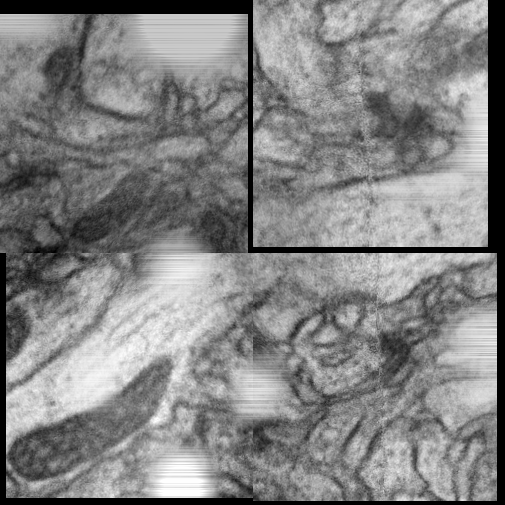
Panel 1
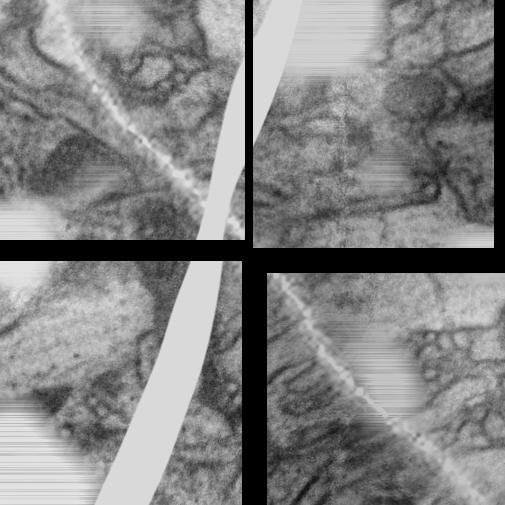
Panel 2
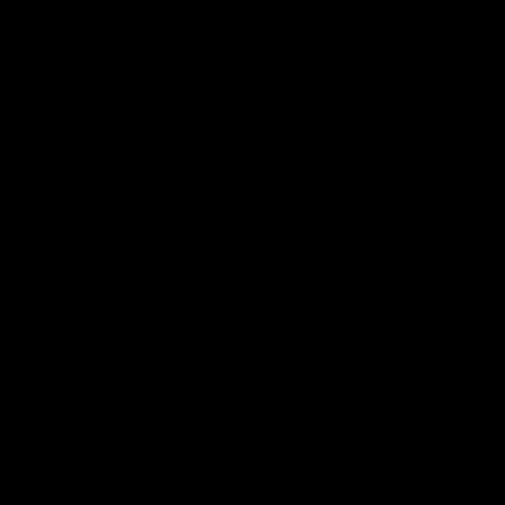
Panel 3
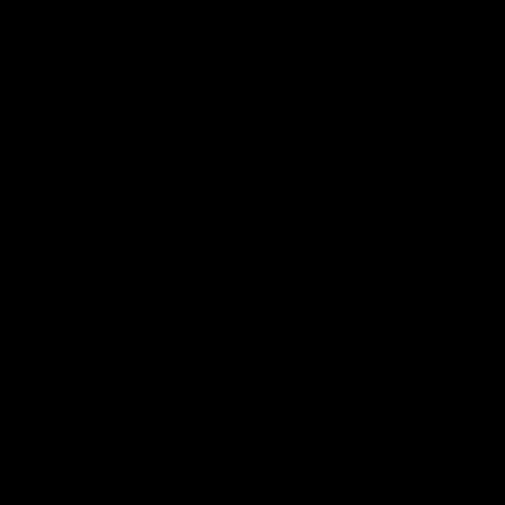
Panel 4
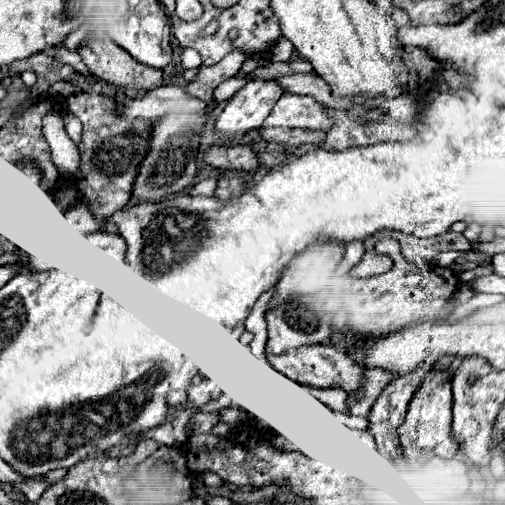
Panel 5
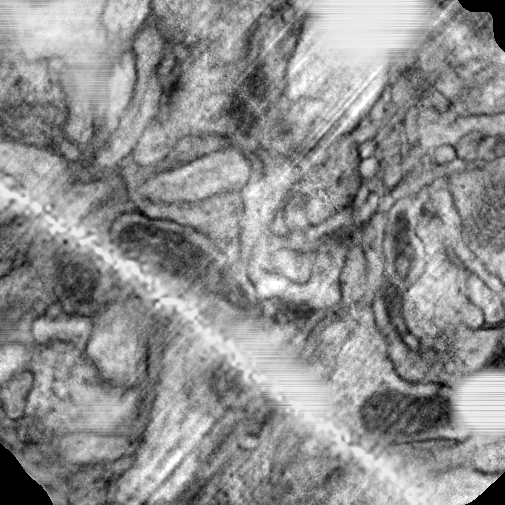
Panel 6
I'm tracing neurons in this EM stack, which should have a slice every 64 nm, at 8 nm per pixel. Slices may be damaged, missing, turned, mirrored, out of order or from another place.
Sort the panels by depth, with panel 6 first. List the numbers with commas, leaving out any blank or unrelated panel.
6, 2, 1, 5

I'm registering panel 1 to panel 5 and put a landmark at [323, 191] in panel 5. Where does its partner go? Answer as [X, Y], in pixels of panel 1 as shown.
[285, 227]

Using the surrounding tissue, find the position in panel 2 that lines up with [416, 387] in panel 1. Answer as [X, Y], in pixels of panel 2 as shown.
[390, 459]

